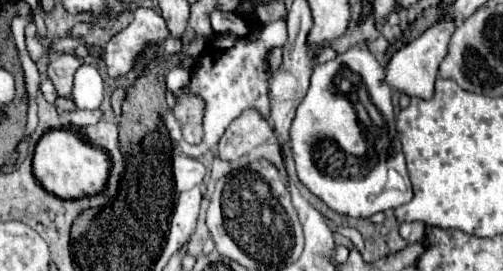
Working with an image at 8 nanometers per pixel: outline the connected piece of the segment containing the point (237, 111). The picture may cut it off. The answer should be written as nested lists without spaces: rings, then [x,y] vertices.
[[[277,19],[263,27],[257,27],[255,39],[235,37],[231,33],[217,33],[217,37],[211,39],[209,47],[199,59],[199,67],[195,69],[189,85],[181,91],[181,95],[197,95],[205,103],[203,141],[199,145],[213,145],[213,133],[223,133],[229,127],[229,120],[237,119],[247,109],[257,109],[265,119],[269,119],[271,105],[267,89],[267,53],[273,47],[283,47],[285,41],[285,19]]]

